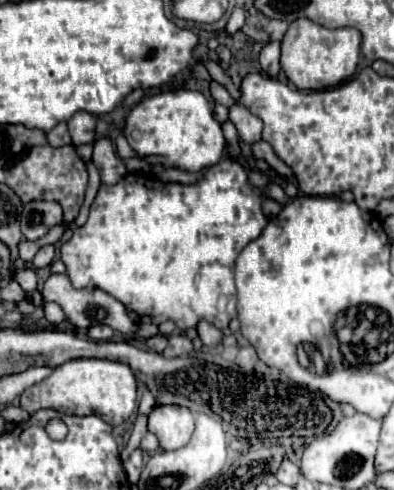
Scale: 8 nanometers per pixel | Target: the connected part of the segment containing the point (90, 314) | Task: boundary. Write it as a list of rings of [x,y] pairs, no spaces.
[[[51,275],[43,285],[43,299],[57,303],[65,311],[65,317],[75,327],[85,327],[87,329],[91,325],[101,325],[103,323],[103,325],[109,325],[111,329],[127,333],[127,335],[137,331],[137,325],[127,317],[121,301],[117,301],[115,297],[111,297],[109,293],[105,293],[101,289],[75,289],[67,275]]]

